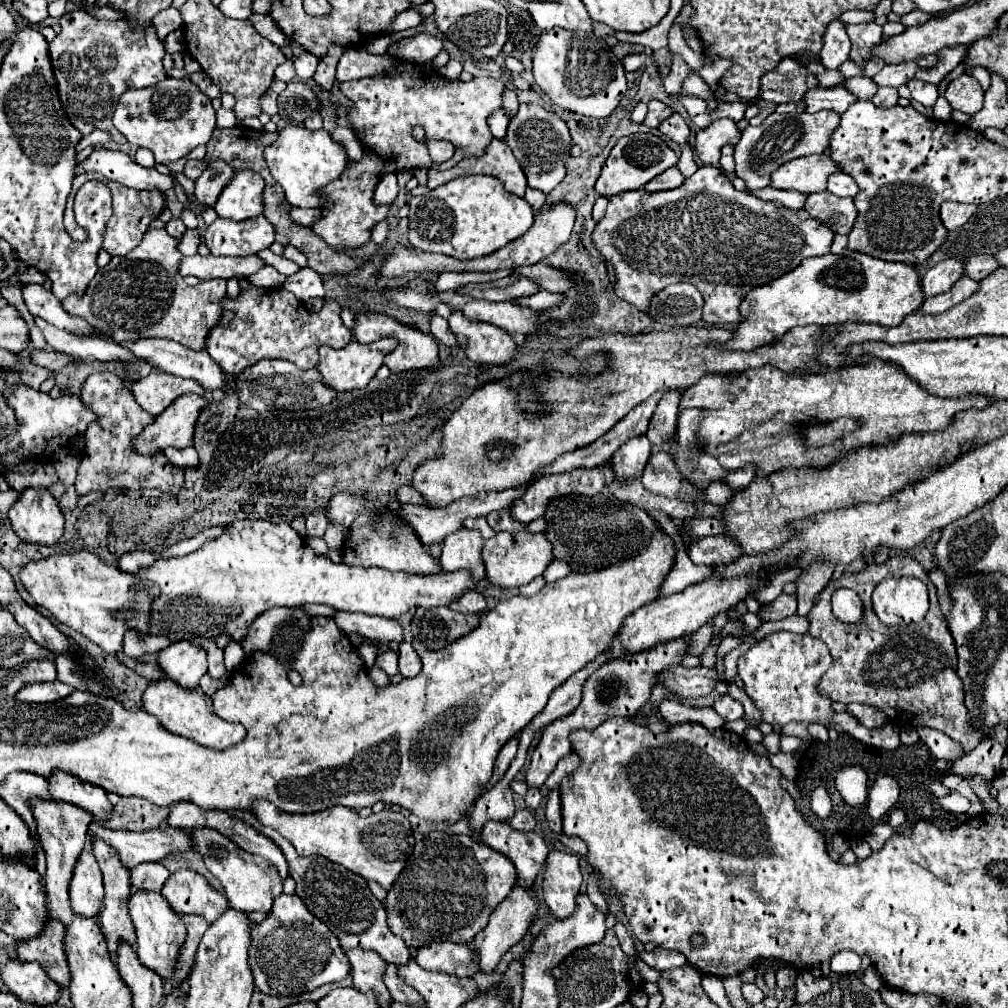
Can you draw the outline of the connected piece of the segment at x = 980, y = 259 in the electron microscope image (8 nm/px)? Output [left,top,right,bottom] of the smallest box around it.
[963,256,999,282]

